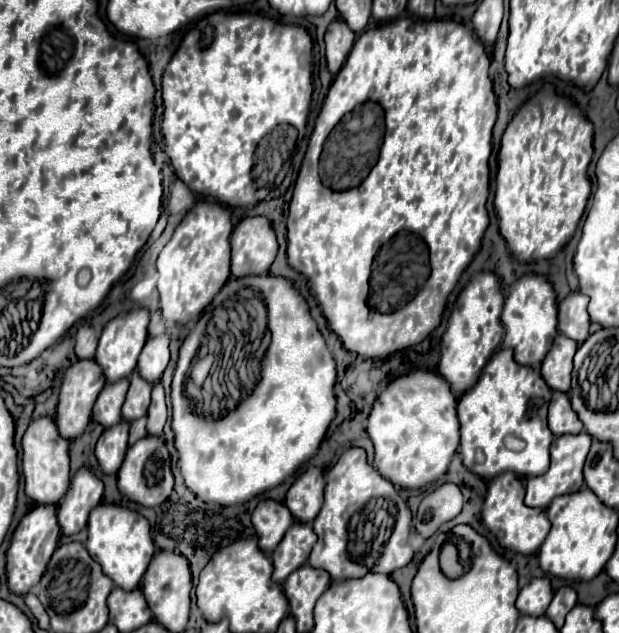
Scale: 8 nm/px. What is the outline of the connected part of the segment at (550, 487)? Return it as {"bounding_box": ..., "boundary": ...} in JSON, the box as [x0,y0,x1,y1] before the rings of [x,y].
{"bounding_box":[525,434,593,508],"boundary":[[[577,434],[577,436],[563,436],[563,438],[555,438],[555,442],[551,444],[551,468],[547,470],[547,474],[539,476],[539,478],[527,478],[525,488],[527,488],[527,496],[525,496],[525,504],[531,508],[547,508],[551,504],[553,498],[563,496],[563,494],[575,494],[583,488],[583,464],[587,458],[587,452],[591,448],[593,438],[589,434]]]}

